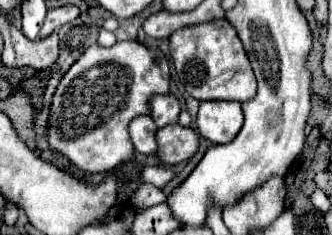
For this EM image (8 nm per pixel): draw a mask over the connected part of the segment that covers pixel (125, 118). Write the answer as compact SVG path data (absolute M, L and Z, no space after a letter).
M138 40L116 42L110 48L94 44L80 56L80 60L76 60L70 66L70 70L66 72L54 94L48 128L50 148L68 156L70 162L76 164L80 170L110 172L116 166L130 162L134 158L134 146L128 136L128 124L132 122L132 118L150 116L152 110L148 106L148 100L156 94L168 92L170 92L170 66L158 48L148 48Z

